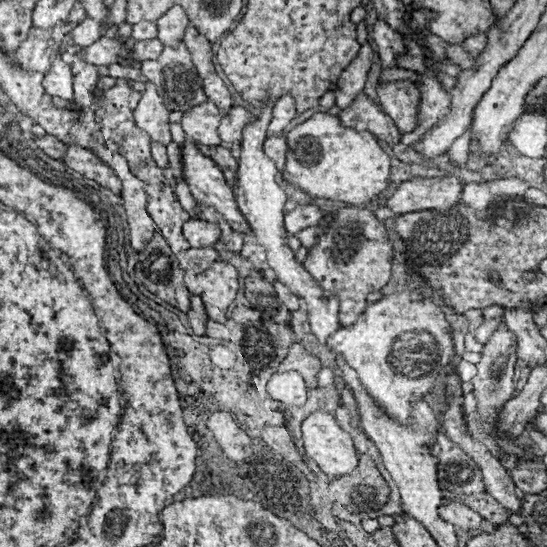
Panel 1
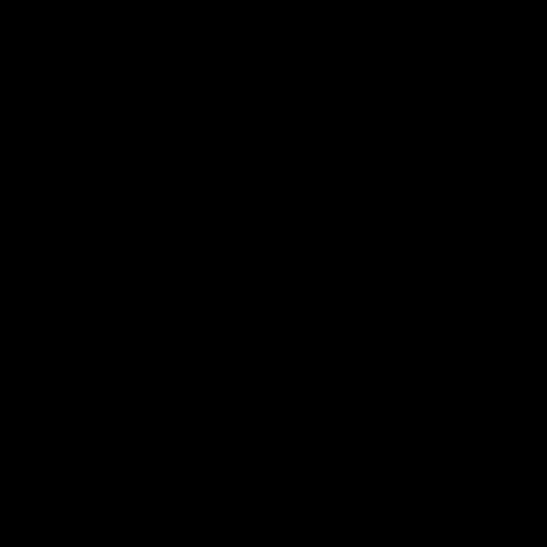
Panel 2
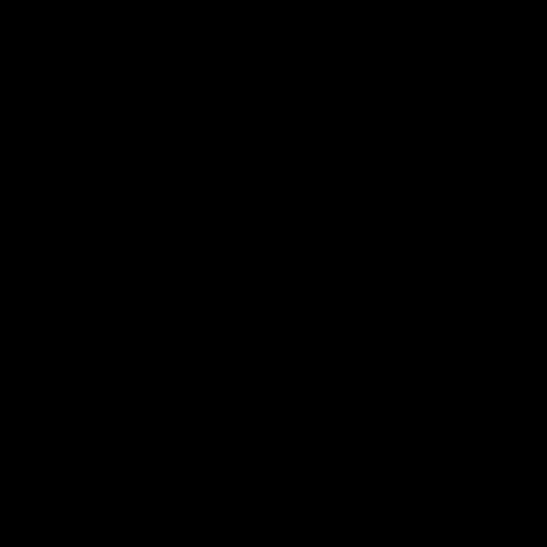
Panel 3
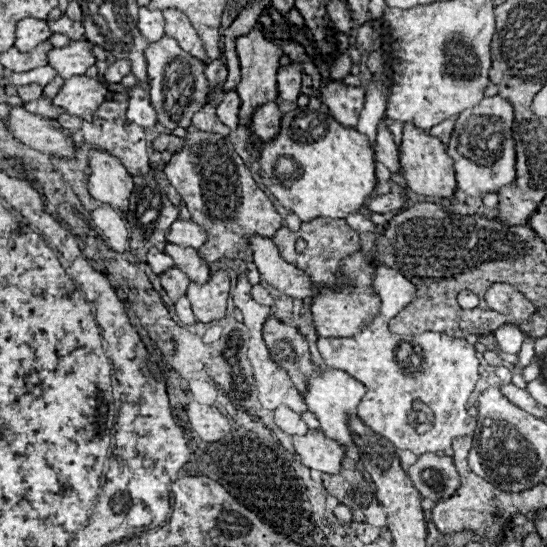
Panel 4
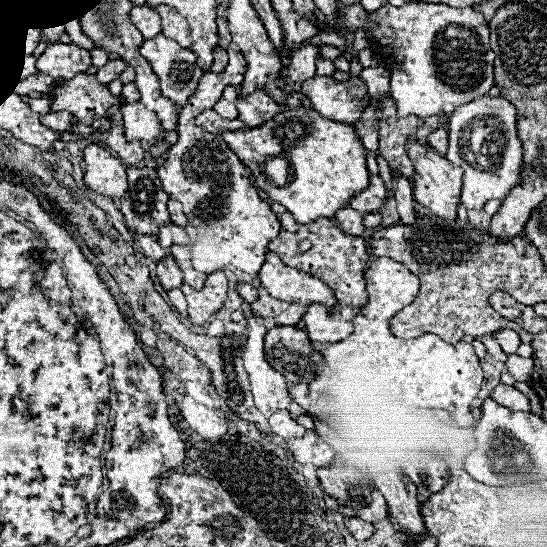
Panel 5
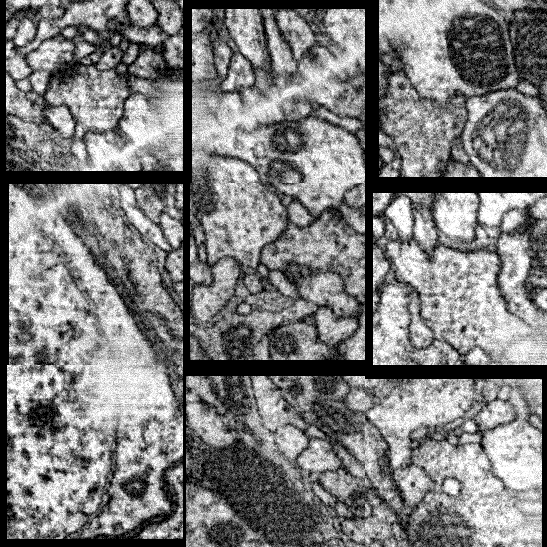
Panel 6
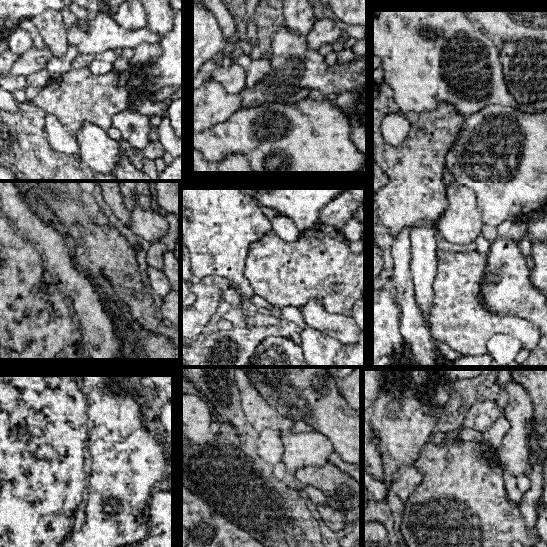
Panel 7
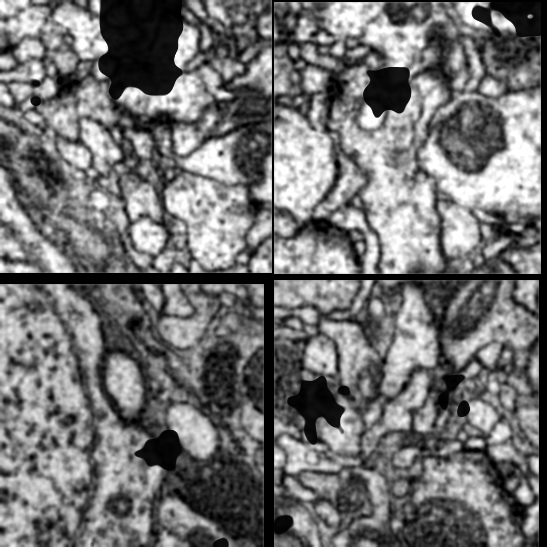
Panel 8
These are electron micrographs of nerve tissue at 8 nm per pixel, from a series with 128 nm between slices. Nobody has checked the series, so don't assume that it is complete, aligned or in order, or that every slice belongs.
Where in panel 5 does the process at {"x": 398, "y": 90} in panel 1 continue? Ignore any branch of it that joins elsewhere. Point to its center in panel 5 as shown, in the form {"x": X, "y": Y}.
{"x": 438, "y": 183}

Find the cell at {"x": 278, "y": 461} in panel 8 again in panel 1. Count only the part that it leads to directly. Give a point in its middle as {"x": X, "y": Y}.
{"x": 289, "y": 388}

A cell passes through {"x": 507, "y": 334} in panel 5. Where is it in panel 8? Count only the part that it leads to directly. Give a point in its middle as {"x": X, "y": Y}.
{"x": 490, "y": 355}

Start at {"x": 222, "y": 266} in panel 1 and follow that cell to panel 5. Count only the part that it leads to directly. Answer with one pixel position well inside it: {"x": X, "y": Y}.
{"x": 202, "y": 304}

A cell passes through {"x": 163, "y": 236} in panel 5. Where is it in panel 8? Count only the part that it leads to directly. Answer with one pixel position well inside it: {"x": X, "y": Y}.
{"x": 148, "y": 237}

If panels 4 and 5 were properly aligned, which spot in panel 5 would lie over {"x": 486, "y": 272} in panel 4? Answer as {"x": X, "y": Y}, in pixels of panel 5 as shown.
{"x": 486, "y": 272}

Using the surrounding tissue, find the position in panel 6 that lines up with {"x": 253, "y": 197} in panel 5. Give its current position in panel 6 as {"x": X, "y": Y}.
{"x": 265, "y": 189}

